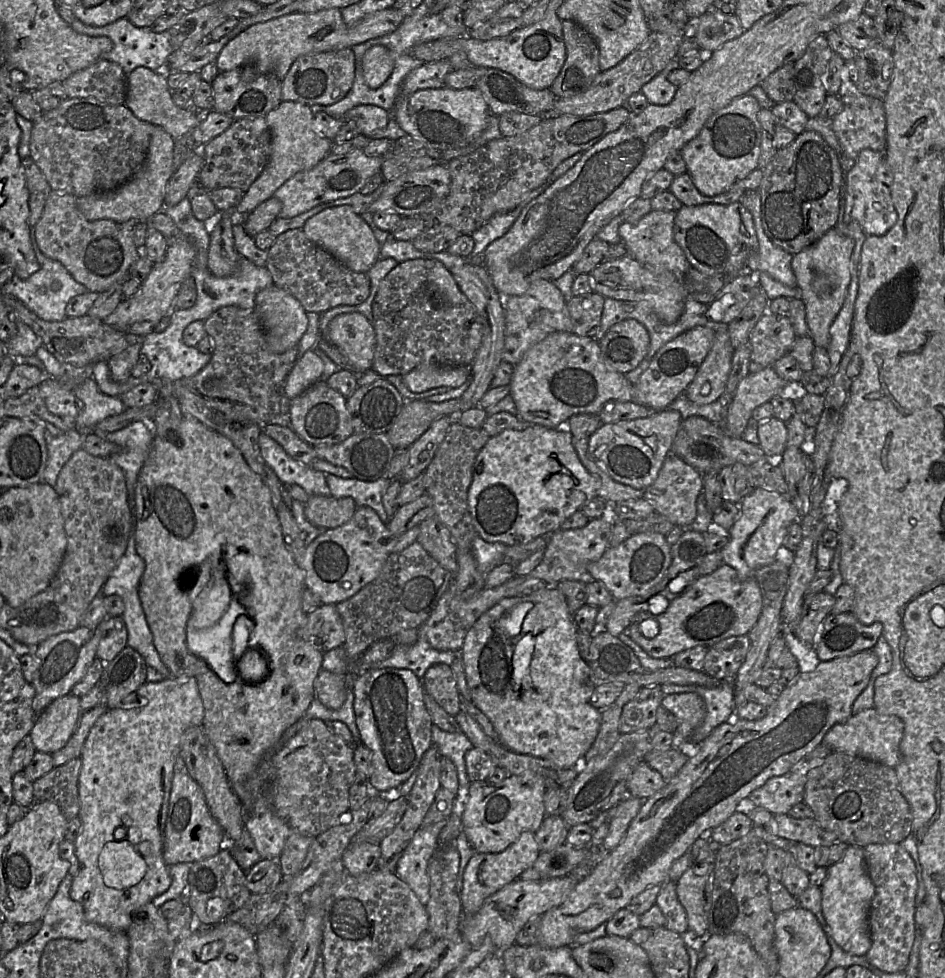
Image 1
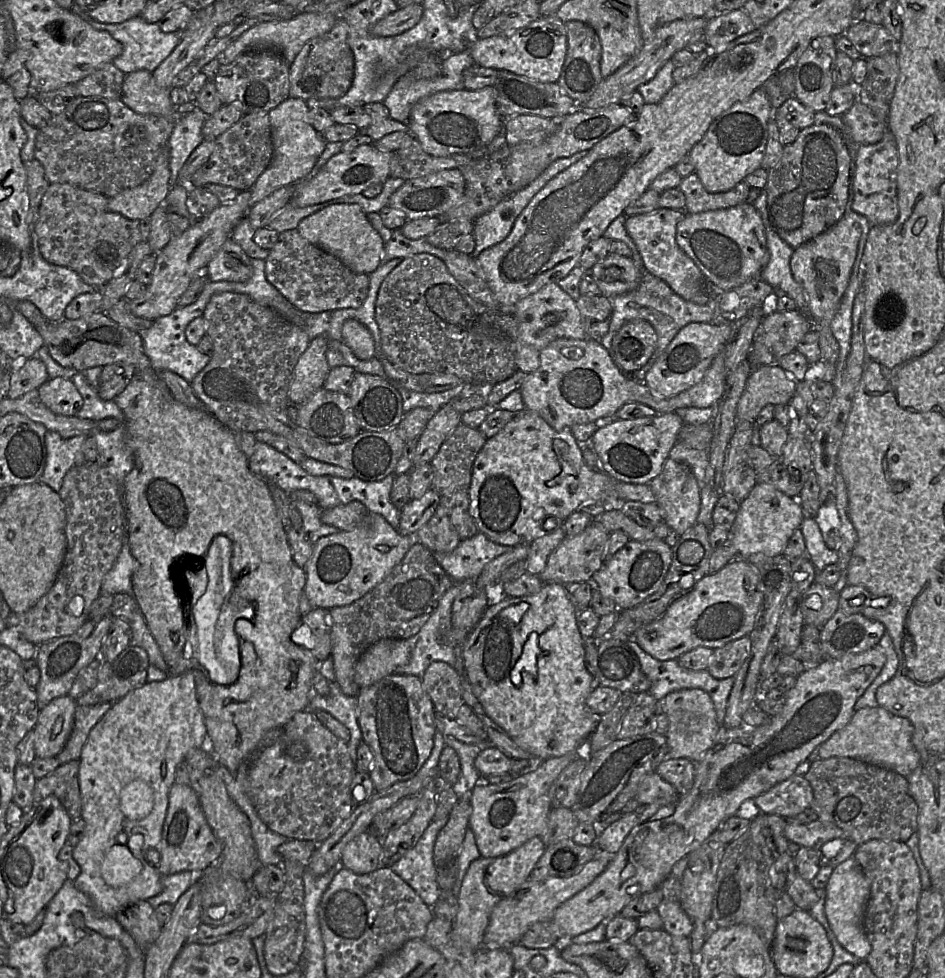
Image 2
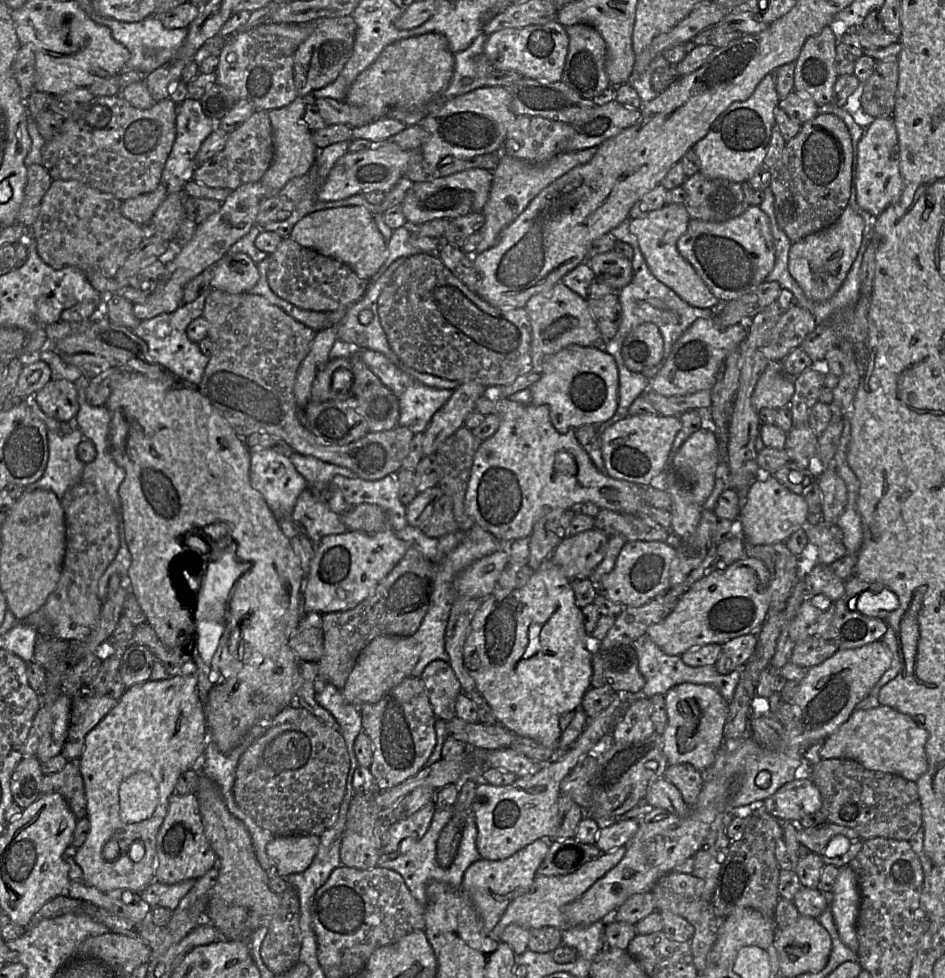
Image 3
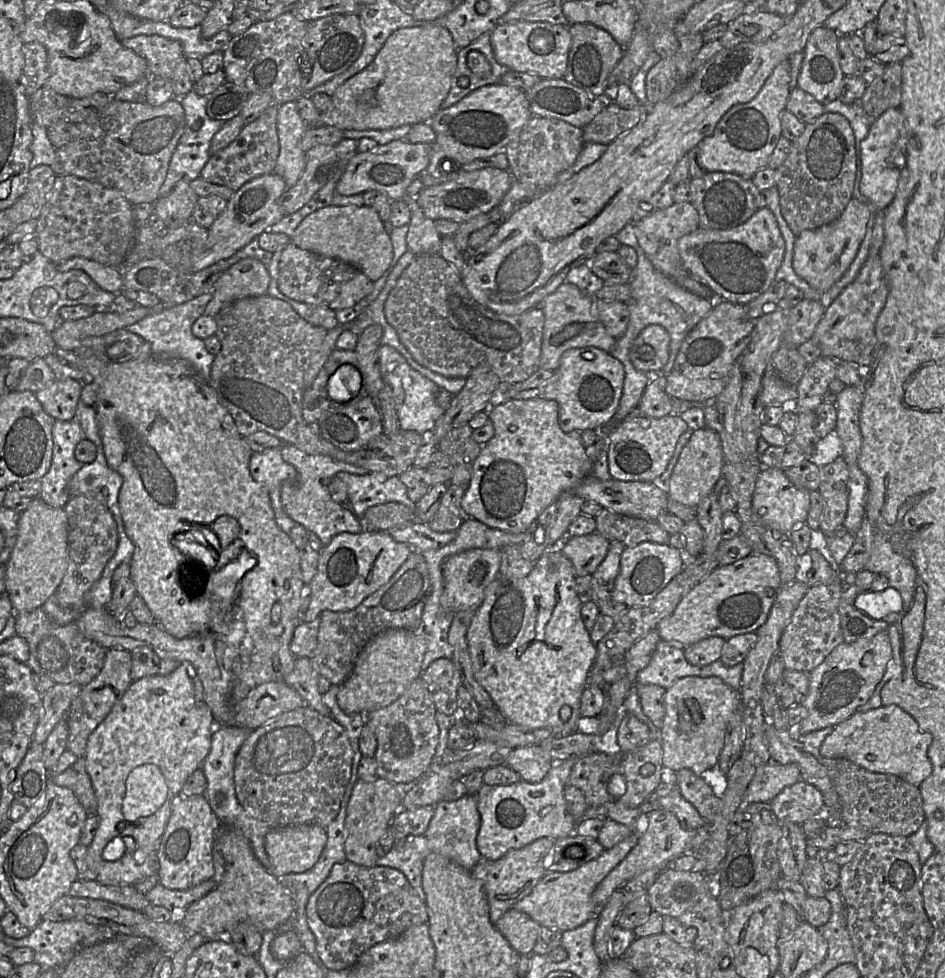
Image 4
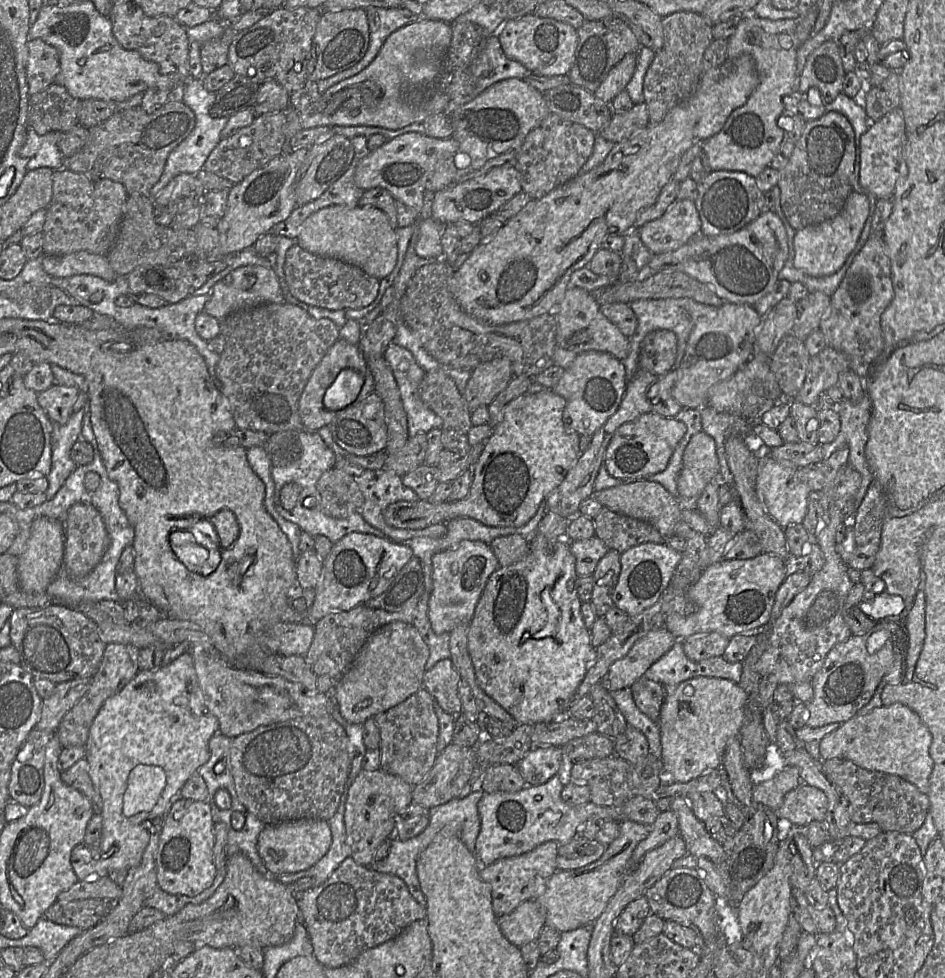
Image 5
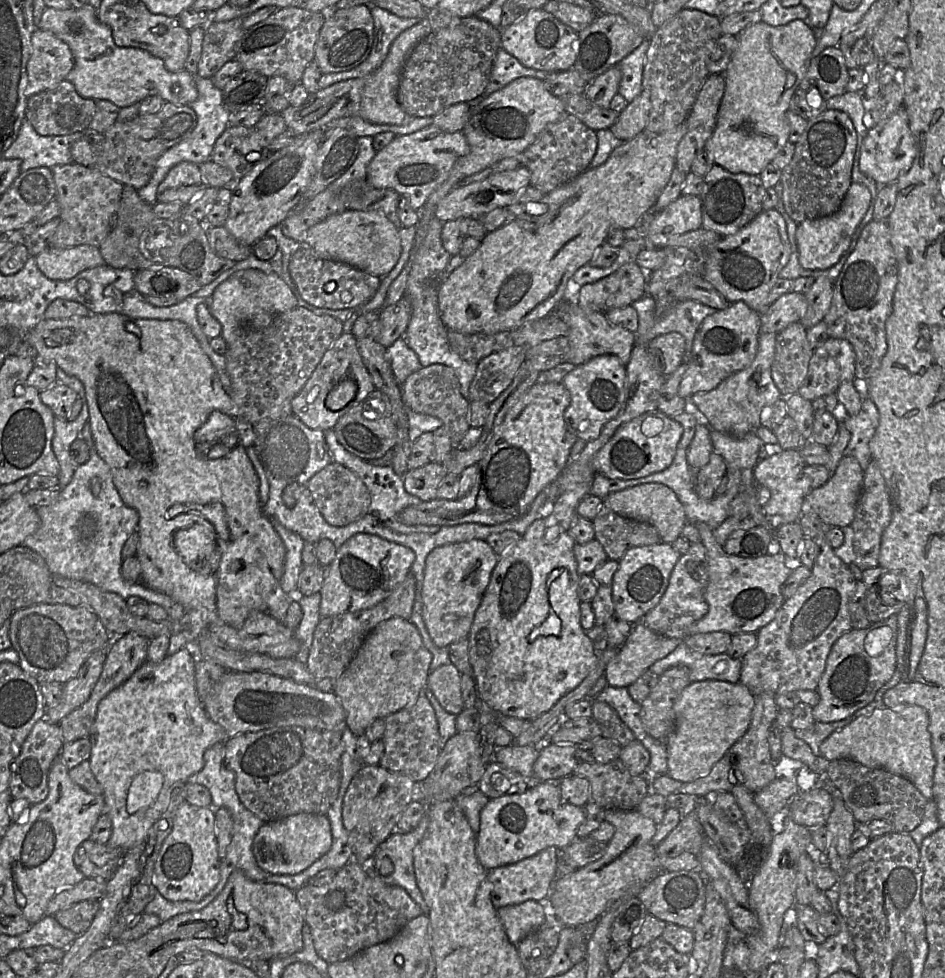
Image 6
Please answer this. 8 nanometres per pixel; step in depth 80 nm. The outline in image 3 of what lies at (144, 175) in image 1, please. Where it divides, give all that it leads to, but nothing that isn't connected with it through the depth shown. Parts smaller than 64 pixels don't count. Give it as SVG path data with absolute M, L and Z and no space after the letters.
M160 182L153 192L122 201L121 213L127 219L141 225L153 218L155 211L167 195L165 184Z

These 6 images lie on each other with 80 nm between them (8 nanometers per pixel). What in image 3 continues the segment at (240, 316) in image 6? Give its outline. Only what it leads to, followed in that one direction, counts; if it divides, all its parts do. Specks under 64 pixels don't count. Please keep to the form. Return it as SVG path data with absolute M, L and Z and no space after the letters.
M228 252L212 266L210 287L232 294L246 293L259 277L257 265L247 254Z

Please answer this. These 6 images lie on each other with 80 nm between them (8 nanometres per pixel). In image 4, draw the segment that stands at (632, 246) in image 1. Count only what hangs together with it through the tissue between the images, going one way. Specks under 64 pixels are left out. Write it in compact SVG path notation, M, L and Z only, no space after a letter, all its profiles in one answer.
M690 202L674 203L671 206L655 211L642 220L633 223L634 233L640 247L645 252L655 269L666 277L673 279L679 286L702 298L713 297L712 291L693 278L683 265L679 255L678 241L681 237L697 230L699 226L699 214Z

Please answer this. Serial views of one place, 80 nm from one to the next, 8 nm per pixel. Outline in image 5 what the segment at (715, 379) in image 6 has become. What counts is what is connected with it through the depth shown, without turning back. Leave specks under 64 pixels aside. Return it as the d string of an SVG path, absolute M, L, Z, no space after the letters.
M730 302L699 318L690 334L672 390L673 398L682 408L701 409L707 403L709 390L732 376L752 357L761 323L762 317L753 306Z

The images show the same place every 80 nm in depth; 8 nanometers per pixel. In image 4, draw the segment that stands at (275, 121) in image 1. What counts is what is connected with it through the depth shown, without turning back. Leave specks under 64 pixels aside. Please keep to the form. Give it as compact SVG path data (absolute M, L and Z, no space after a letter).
M296 101L278 106L277 132L280 152L273 173L283 178L287 189L296 184L305 170L306 152L300 148L300 140L307 128L298 112Z

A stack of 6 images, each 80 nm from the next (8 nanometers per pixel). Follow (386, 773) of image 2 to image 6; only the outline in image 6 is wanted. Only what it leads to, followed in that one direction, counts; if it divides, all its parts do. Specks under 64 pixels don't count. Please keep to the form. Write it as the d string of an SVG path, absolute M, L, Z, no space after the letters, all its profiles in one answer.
M422 693L412 706L392 713L384 720L384 752L379 765L410 777L415 783L421 783L433 770L440 752L438 723L430 701Z

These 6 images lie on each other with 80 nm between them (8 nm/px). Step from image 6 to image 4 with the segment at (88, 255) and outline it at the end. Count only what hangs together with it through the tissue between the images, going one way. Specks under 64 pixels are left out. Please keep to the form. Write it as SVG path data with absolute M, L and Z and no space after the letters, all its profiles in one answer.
M72 257L55 264L59 272L72 269L81 270L88 274L102 290L121 293L124 289L123 269L103 265L83 257Z

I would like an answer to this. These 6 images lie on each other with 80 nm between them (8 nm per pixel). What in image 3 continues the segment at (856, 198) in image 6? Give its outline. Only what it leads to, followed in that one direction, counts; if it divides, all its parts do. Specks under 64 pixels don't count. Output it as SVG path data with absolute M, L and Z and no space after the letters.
M847 206L831 226L792 244L788 269L807 298L825 302L839 290L857 256L864 226L863 218Z

